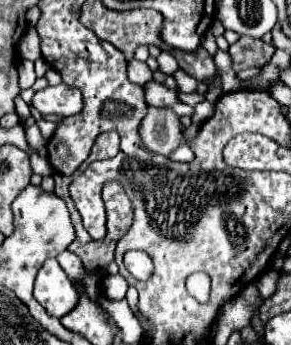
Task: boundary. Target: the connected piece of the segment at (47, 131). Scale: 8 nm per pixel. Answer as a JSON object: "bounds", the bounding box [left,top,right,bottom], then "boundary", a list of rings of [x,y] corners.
{"bounds":[30,105,57,139],"boundary":[[[30,105],[30,112],[35,118],[36,124],[38,125],[43,137],[45,139],[52,137],[54,131],[56,130],[57,124],[46,121],[44,118],[42,118],[42,115],[32,105]]]}

